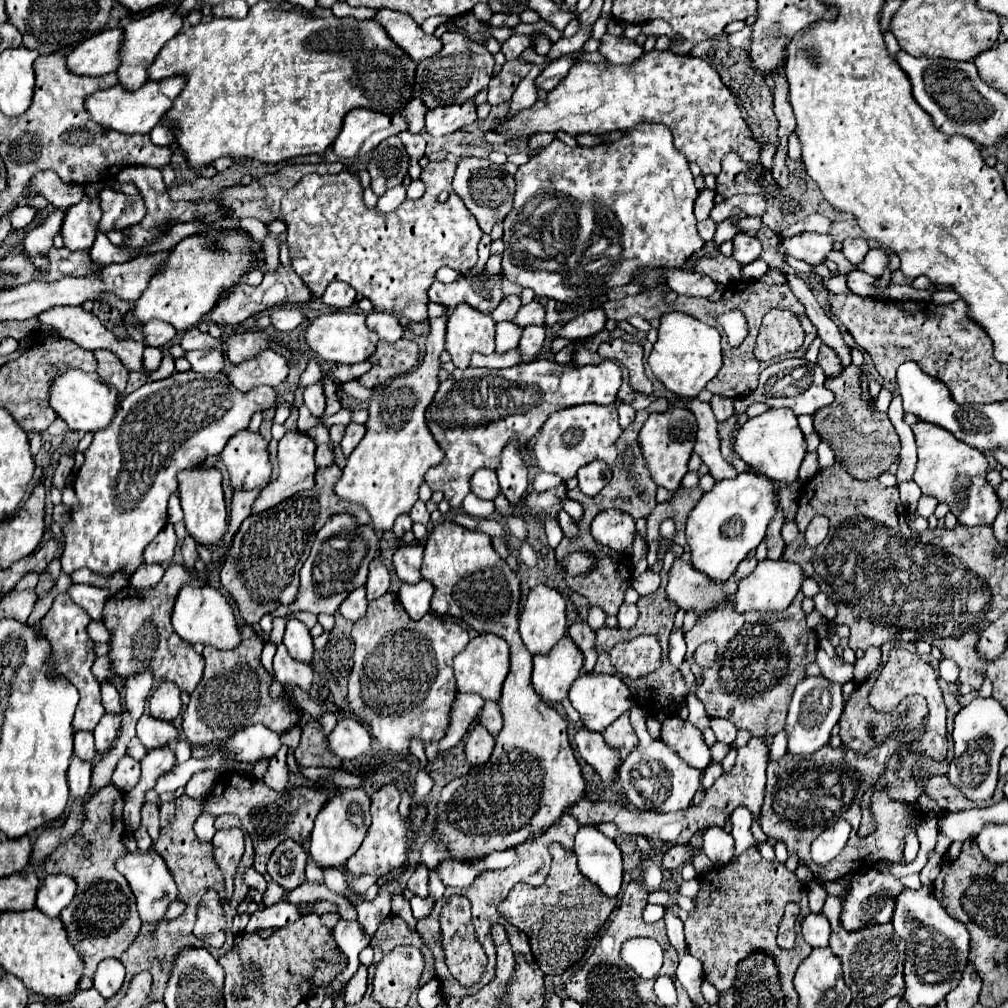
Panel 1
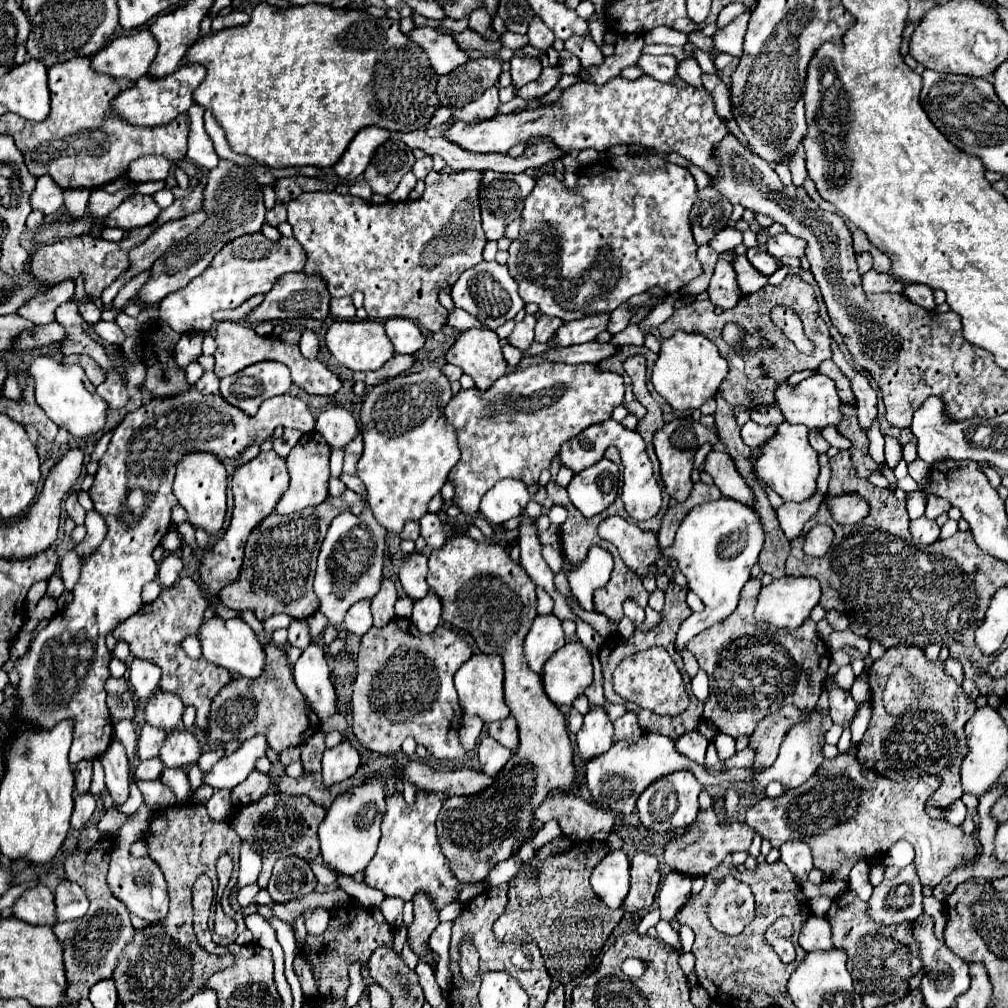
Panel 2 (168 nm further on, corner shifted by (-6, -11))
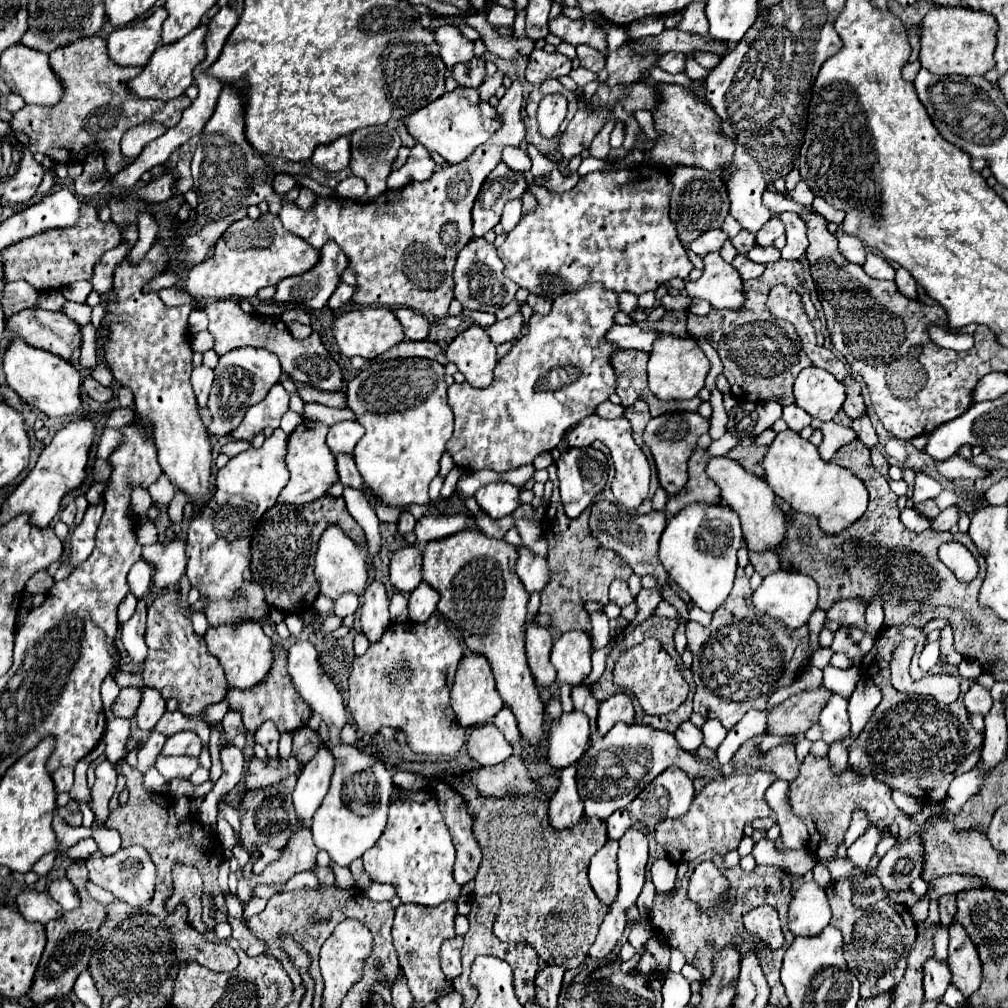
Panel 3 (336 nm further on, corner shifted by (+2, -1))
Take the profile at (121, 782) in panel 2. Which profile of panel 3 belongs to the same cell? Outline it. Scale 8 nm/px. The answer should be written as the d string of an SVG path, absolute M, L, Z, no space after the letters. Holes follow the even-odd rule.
M102 761L96 767L96 781L90 791L90 811L94 813L92 827L102 827L108 819L108 803L116 793L116 771L110 761Z

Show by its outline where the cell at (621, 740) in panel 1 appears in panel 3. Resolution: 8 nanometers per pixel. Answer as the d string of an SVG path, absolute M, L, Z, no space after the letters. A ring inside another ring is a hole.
M616 693L600 703L598 711L598 735L606 735L618 721L632 723L634 707L632 699L626 693Z

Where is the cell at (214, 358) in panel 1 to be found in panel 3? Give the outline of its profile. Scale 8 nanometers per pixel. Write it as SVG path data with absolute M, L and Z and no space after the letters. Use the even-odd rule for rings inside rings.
M206 365L194 367L194 371L192 371L192 387L194 387L194 393L196 393L198 405L202 409L206 407L208 393L210 393L210 387L212 387L212 379L214 379L214 373L212 373L210 367L206 367Z

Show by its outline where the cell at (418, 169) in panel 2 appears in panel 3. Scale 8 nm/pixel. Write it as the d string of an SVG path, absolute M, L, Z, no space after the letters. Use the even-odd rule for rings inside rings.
M414 145L406 165L388 177L388 187L402 189L412 181L426 181L432 173L434 173L434 161L430 157L430 151L424 149L422 145Z

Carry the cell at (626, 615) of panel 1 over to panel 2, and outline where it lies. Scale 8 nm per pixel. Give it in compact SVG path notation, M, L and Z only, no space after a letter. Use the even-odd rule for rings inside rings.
M626 601L624 603L624 615L638 627L644 623L644 609L638 607L634 601Z

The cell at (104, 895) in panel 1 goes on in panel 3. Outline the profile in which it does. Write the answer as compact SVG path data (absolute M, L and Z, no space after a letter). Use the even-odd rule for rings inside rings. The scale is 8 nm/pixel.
M84 861L72 863L72 867L66 871L66 877L68 877L68 881L72 881L78 887L82 905L80 905L80 909L68 911L68 913L64 913L64 917L50 921L46 925L46 949L44 949L40 965L36 969L32 989L26 995L32 1005L46 1003L52 997L64 997L72 991L76 977L88 969L88 959L90 959L92 947L96 945L96 939L98 939L98 927L106 919L106 907L102 903L94 901L88 895L88 891L84 889L84 883L88 881L88 871L84 867Z

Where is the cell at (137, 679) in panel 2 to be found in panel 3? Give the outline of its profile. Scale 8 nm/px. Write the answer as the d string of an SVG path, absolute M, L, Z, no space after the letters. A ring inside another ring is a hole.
M146 597L138 599L138 605L136 605L136 611L134 615L122 625L122 643L124 643L124 649L128 651L128 655L132 657L134 663L144 663L146 659L146 643L144 643L144 629L146 629L146 607L148 607L148 601Z

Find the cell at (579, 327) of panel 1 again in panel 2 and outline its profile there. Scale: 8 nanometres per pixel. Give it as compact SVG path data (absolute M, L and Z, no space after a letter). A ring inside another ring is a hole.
M622 305L620 309L614 309L610 315L610 323L608 323L608 333L620 333L622 329L626 329L626 325L630 323L630 313L628 313L628 305Z

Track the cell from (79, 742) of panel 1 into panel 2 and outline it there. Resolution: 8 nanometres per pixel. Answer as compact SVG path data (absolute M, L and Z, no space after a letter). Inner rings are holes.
M80 761L74 767L74 777L76 777L76 791L86 793L92 783L92 761Z

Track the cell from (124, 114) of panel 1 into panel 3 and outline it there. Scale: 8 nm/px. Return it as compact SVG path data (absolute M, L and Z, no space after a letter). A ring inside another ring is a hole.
M204 23L198 25L186 37L182 37L180 41L174 41L170 45L160 45L154 51L148 65L144 67L144 71L128 83L128 89L140 97L152 97L152 99L162 99L162 101L176 99L194 83L192 71L202 61L204 61Z

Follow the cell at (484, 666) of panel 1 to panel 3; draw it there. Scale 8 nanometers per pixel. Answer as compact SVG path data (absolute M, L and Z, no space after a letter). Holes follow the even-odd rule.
M468 655L458 663L454 685L450 691L450 707L454 709L456 721L466 729L482 725L482 723L490 723L492 717L504 707L504 701L500 693L496 691L492 669L482 655Z

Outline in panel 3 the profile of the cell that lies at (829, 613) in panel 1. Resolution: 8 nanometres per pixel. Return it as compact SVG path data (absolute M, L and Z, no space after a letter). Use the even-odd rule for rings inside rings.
M844 599L834 603L834 607L826 613L826 617L838 621L840 625L856 625L860 629L866 629L864 611L866 611L866 601Z

